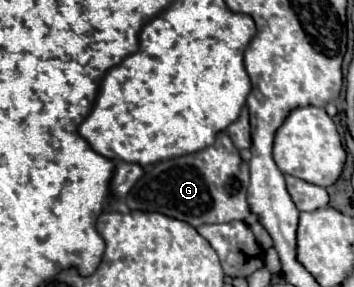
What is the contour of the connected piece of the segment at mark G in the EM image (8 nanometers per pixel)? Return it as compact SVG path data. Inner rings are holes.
M219 132L215 142L205 150L153 164L145 168L143 176L125 198L129 210L161 212L165 216L183 220L195 228L203 224L245 220L251 214L247 204L249 166L241 160L237 148L225 132Z

